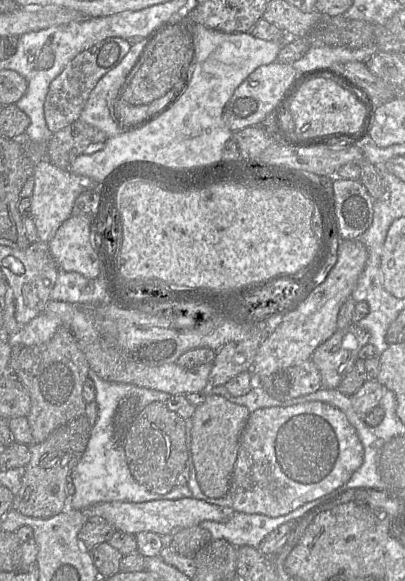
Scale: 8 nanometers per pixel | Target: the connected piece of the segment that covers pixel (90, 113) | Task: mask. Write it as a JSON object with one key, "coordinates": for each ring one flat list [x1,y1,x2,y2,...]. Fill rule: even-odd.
{"coordinates":[[149,37,132,43,121,62,97,82,80,114,80,120,103,131,107,137,121,133,121,128,110,115,112,98,138,62,148,41]]}

